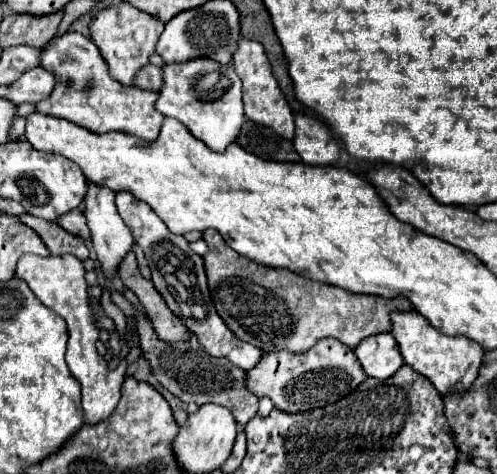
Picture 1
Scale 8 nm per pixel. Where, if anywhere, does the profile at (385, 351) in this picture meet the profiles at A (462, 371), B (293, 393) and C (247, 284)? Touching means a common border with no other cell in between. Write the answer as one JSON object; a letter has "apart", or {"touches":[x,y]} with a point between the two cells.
{"A":{"touches":[399,347]},"B":{"touches":[359,362]},"C":{"touches":[371,336]}}

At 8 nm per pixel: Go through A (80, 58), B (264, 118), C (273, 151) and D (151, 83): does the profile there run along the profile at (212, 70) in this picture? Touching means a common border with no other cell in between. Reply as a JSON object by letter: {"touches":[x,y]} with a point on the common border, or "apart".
{"A":{"touches":[157,108]},"B":{"touches":[241,90]},"C":{"touches":[240,131]},"D":{"touches":[162,79]}}

